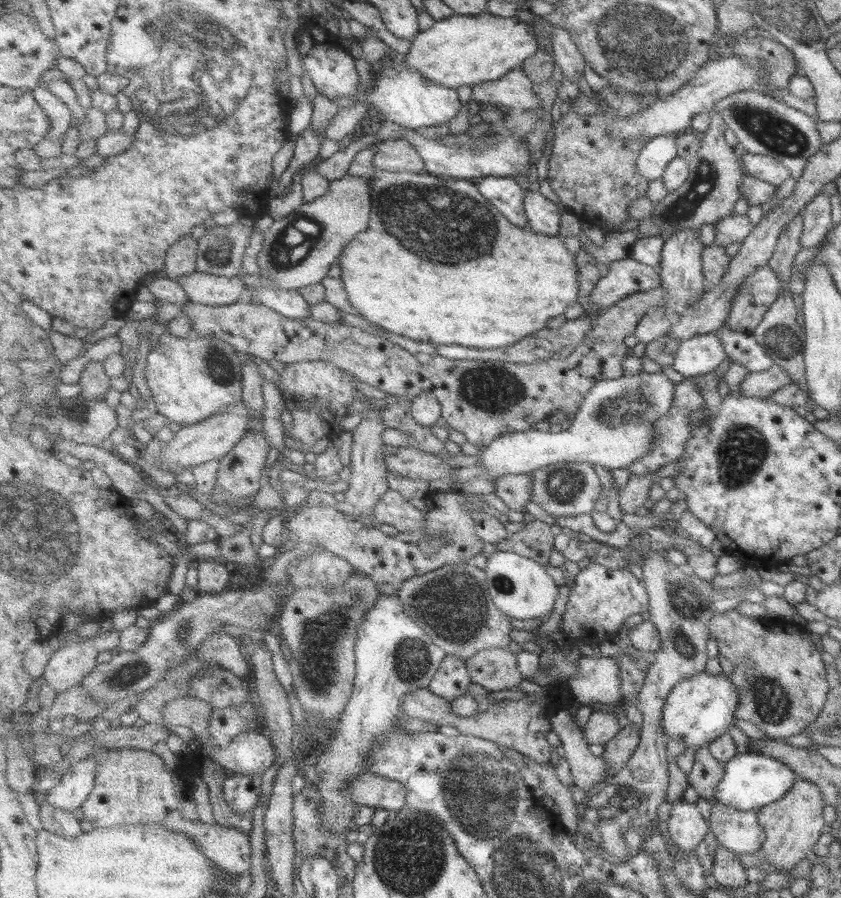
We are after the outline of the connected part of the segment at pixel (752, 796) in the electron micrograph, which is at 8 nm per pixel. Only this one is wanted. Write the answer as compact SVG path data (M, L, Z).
M755 753L736 755L725 767L725 777L720 783L715 799L738 810L757 810L773 804L785 796L799 776L796 771L776 758Z

